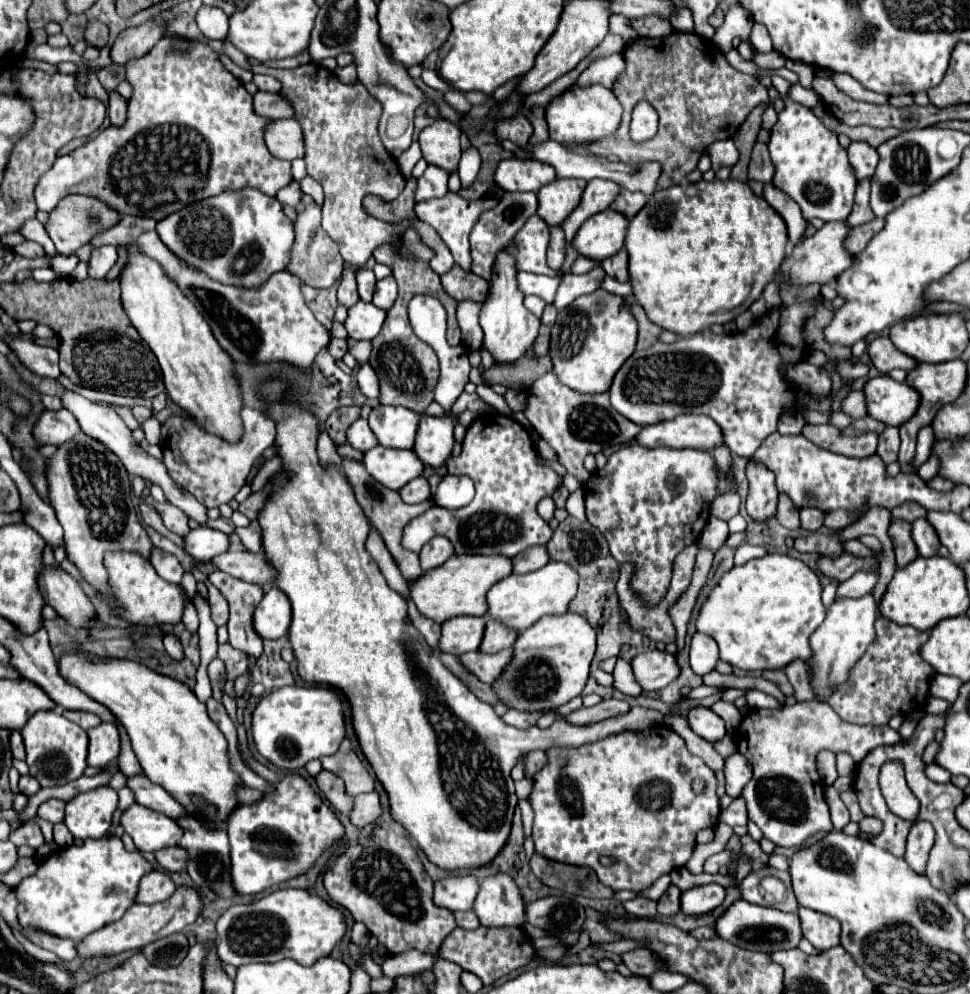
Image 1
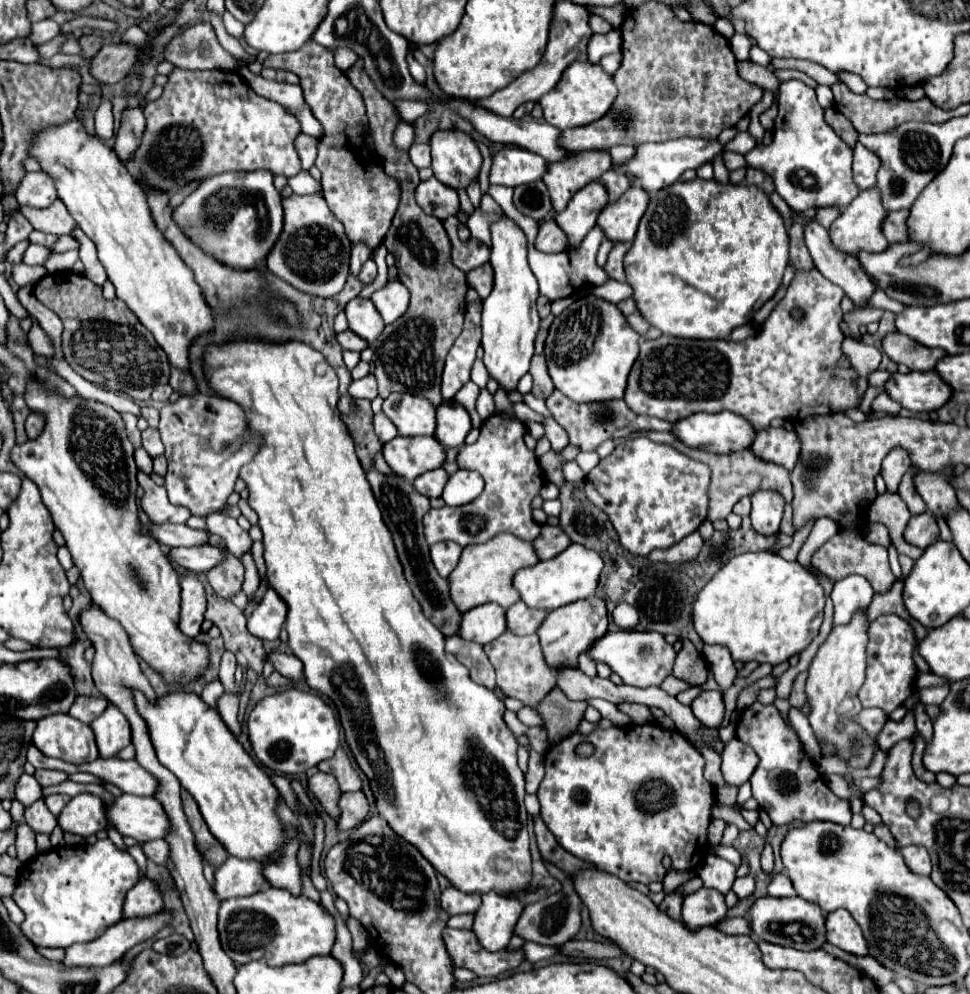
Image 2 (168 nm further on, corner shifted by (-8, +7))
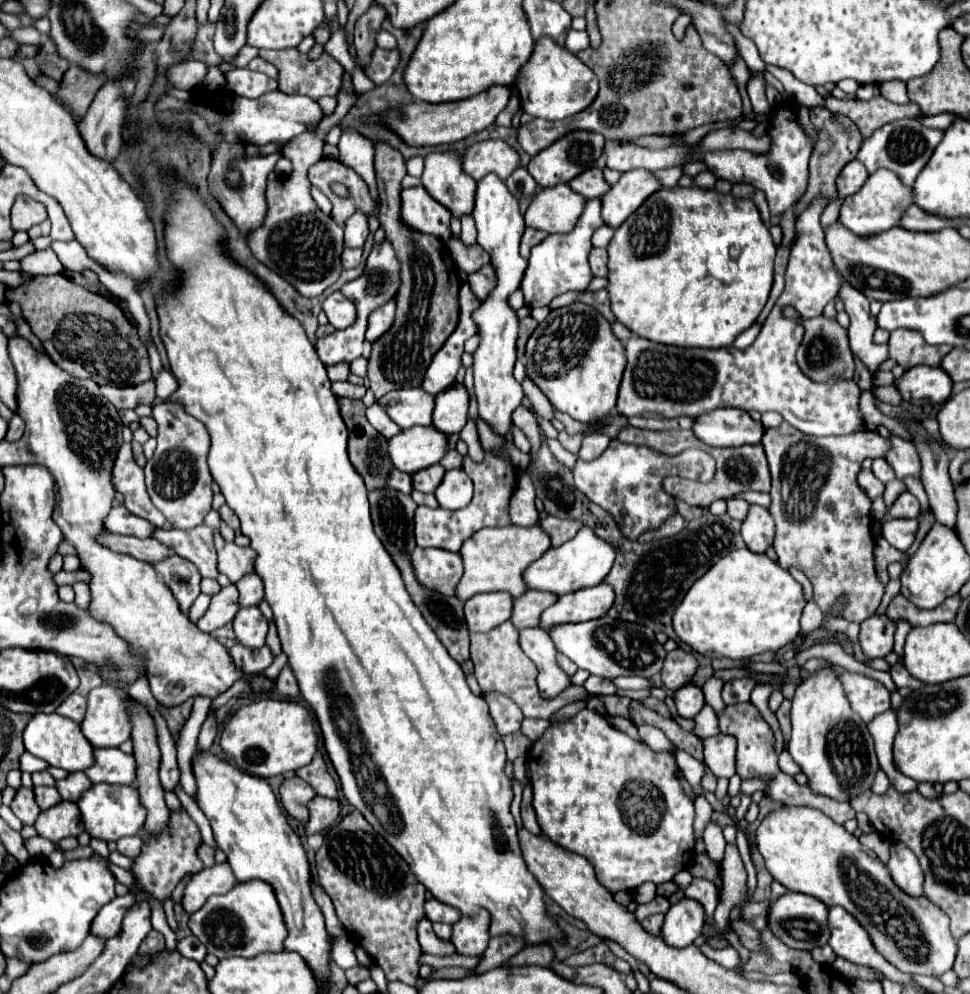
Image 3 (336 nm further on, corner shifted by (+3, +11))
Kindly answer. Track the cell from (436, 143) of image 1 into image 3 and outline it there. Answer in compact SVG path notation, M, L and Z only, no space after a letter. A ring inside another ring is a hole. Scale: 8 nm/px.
M458 152L428 154L424 158L422 184L452 214L462 216L472 212L476 180L462 170L462 156Z

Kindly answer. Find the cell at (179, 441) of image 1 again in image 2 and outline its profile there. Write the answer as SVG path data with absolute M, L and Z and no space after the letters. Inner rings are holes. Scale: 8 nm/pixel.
M209 394L181 396L177 402L167 402L161 408L159 432L165 444L165 488L171 504L183 506L193 516L201 518L223 510L241 466L255 456L255 442L243 444L243 440L239 440L247 432L243 410L231 400ZM223 442L229 446L223 448Z

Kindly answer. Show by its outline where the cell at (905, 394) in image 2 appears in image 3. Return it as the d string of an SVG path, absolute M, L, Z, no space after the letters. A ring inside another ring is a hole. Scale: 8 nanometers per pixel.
M914 366L896 378L894 384L904 402L924 406L924 404L942 404L952 392L952 380L944 376L942 368L932 366Z

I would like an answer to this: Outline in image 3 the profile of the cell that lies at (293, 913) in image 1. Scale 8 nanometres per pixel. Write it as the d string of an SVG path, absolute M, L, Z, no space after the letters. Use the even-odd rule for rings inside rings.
M264 880L240 882L232 892L222 896L210 896L206 904L190 916L192 934L208 948L208 954L222 958L254 958L262 952L282 952L284 940L288 936L284 916L272 886Z

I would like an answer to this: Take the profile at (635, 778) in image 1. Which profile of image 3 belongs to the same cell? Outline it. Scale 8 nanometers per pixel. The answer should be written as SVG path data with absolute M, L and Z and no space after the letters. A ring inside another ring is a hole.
M584 708L582 712L578 712L572 720L564 722L564 724L550 724L550 728L542 734L540 740L534 742L534 746L528 752L528 768L530 768L530 784L532 784L532 792L534 792L534 810L538 816L538 824L542 828L542 834L548 836L552 842L556 842L558 846L572 850L576 854L582 854L596 870L598 880L612 892L618 890L634 890L636 886L640 886L642 882L650 880L654 884L662 884L662 882L670 882L674 878L676 872L680 872L682 868L686 868L684 856L690 854L694 850L694 804L692 800L684 794L682 782L678 778L680 768L676 764L676 758L672 752L654 752L650 750L648 744L632 740L628 734L616 730L614 726L610 726L600 714L596 714L594 710Z

